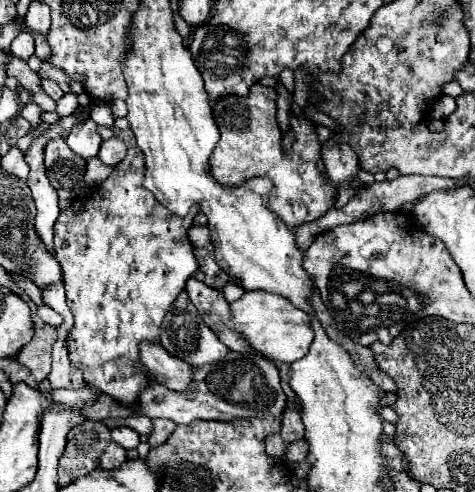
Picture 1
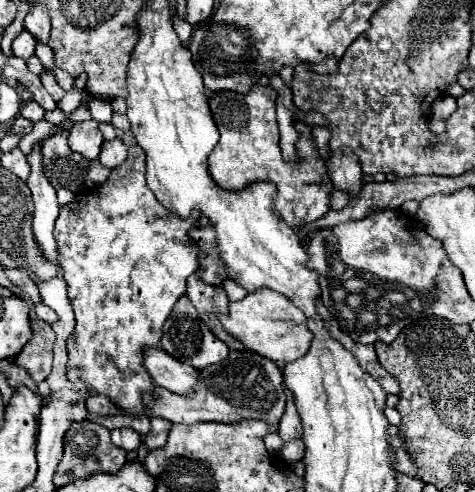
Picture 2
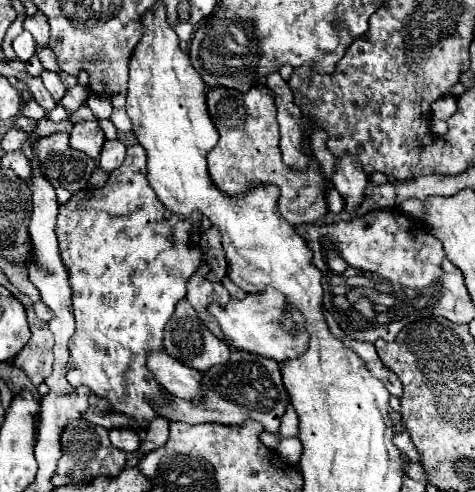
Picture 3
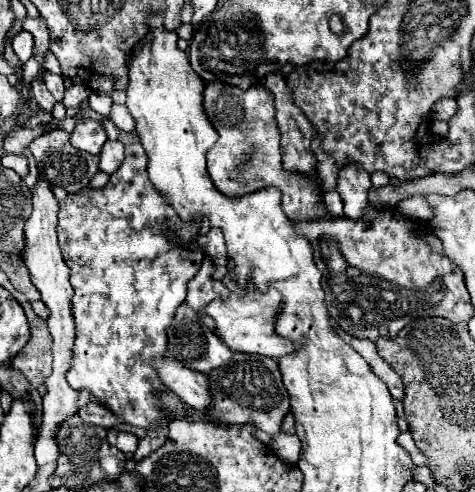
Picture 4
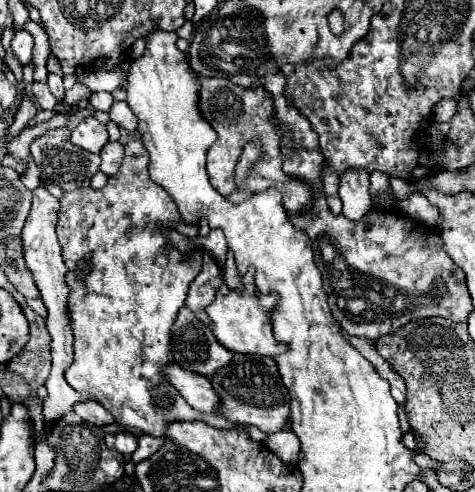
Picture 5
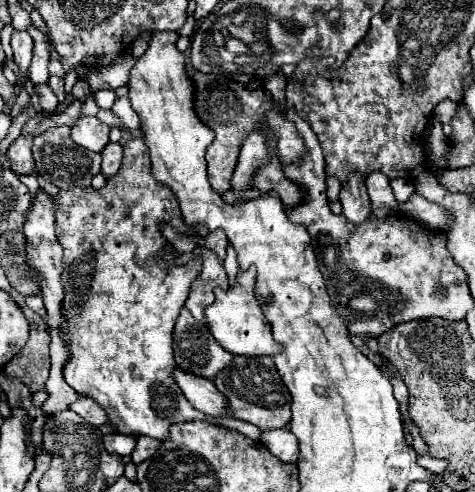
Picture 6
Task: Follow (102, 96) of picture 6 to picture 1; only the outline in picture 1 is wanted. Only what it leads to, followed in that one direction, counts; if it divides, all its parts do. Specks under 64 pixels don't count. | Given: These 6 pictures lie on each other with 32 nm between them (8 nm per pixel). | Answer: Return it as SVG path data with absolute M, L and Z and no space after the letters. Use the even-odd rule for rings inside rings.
M94 102L92 104L92 120L98 124L98 126L106 126L106 128L112 128L114 126L114 116L112 116L112 110L108 104L100 104L100 102Z

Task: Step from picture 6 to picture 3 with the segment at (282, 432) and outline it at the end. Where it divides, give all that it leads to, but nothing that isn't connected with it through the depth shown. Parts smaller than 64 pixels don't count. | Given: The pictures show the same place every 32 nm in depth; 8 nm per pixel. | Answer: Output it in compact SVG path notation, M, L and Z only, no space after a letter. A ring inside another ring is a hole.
M282 438L278 444L278 456L282 456L288 464L296 464L302 456L302 444L298 438Z

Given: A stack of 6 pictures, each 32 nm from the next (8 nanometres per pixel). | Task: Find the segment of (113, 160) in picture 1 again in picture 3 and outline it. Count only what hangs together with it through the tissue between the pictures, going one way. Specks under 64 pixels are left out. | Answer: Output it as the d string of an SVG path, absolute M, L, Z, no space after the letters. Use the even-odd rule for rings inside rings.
M112 140L112 142L104 142L98 164L100 168L112 172L114 168L118 168L126 158L126 146L120 140Z

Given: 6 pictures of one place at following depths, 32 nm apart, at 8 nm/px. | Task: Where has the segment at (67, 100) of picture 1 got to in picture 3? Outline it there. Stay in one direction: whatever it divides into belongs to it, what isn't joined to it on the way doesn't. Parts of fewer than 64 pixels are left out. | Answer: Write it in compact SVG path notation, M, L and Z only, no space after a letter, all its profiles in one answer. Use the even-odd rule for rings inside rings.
M72 86L66 96L60 100L60 106L64 106L66 112L74 112L76 108L80 108L86 100L88 100L90 92L84 86Z

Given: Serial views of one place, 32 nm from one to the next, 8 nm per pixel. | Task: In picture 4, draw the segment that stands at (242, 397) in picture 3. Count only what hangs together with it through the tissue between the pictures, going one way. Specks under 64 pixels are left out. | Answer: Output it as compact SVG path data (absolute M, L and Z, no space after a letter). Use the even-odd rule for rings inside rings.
M234 352L232 360L226 366L214 368L208 376L208 390L212 394L212 404L206 410L194 410L188 404L184 408L188 410L186 420L190 422L224 422L224 424L246 424L252 422L260 430L268 434L278 434L282 426L282 418L286 416L290 404L288 404L288 392L282 384L282 376L278 370L278 362L266 356L256 354L244 354Z

